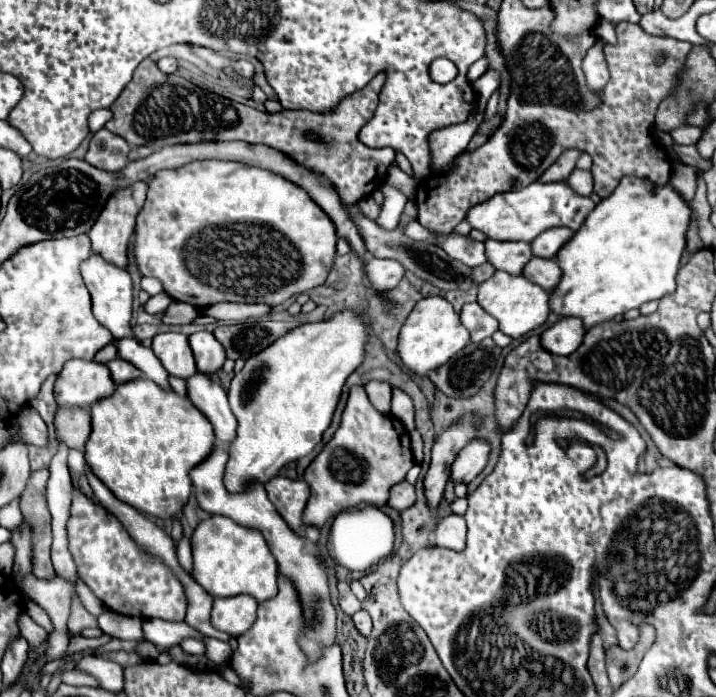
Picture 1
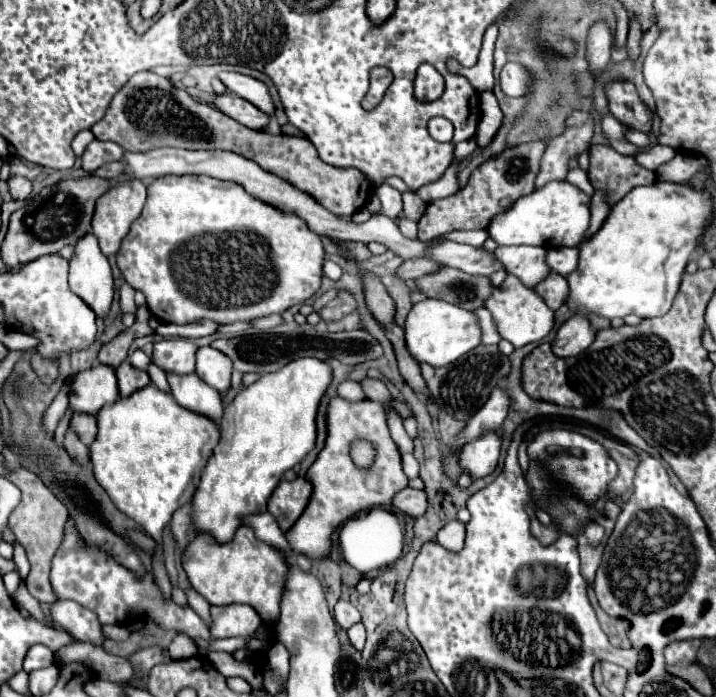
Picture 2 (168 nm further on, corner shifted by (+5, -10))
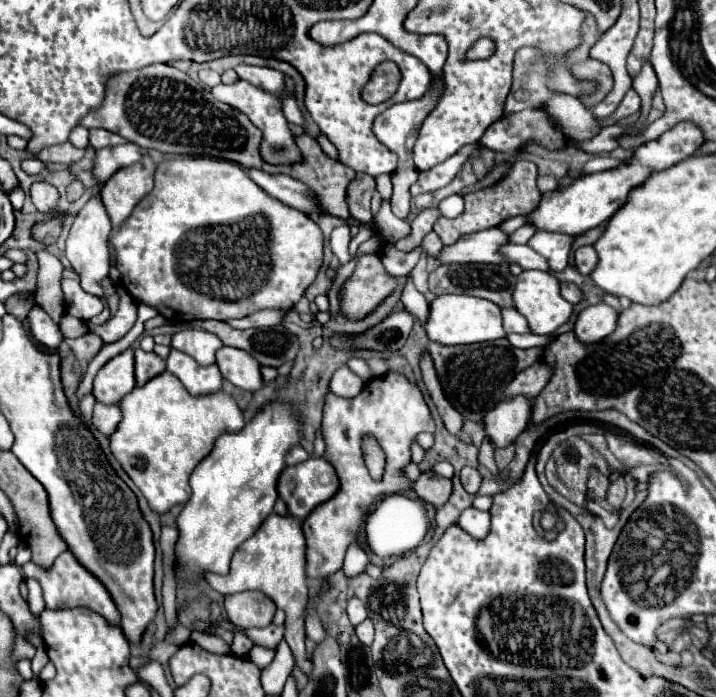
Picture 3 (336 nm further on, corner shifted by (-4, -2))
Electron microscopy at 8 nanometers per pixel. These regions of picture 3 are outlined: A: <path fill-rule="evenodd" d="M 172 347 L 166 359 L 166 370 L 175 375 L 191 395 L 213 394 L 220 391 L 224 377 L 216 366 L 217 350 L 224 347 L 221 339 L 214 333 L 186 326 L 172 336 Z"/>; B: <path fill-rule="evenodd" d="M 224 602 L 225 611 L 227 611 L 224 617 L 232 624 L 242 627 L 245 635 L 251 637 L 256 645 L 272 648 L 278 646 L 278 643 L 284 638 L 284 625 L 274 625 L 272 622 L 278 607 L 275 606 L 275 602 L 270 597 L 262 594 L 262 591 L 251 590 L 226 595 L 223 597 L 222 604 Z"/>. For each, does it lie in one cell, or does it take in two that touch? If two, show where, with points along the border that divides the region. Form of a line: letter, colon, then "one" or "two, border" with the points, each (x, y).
A: two, border (172, 348), (184, 351), (202, 365), (215, 364)
B: two, border (271, 622), (262, 627), (249, 627), (244, 630)

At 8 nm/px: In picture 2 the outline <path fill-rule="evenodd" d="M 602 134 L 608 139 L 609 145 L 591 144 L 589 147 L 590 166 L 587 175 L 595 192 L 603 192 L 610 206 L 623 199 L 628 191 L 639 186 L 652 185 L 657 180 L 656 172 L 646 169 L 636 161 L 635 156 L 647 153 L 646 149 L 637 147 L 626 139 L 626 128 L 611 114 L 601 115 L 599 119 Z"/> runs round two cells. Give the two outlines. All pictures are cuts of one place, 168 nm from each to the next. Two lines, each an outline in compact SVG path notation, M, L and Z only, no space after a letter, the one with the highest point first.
M611 114L601 115L599 119L602 134L608 139L609 146L622 155L636 156L640 153L647 153L646 149L637 147L626 139L626 128L619 123Z
M591 144L589 153L588 178L595 192L605 194L610 206L623 199L628 191L657 180L656 172L640 165L635 156L622 155L612 146Z

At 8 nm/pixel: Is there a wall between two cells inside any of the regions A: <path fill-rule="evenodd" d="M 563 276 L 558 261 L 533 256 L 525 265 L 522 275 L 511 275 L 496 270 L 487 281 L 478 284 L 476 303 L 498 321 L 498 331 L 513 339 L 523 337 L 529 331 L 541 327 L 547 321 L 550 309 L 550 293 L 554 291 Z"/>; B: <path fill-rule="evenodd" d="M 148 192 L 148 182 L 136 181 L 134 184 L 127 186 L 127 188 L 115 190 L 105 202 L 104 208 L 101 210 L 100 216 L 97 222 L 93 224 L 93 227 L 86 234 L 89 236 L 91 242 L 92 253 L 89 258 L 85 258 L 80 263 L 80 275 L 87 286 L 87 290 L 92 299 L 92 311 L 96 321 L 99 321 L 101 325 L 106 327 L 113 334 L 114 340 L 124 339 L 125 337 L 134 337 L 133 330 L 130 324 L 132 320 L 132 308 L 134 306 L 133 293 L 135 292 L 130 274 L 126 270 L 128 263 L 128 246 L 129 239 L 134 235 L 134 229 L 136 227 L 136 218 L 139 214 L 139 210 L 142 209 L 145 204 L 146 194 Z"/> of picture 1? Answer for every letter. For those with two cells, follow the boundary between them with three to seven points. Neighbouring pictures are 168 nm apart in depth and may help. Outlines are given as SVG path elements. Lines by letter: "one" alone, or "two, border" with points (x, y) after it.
A: two, border (521, 275), (535, 282), (549, 293)
B: two, border (92, 252), (99, 253), (107, 260), (125, 269)

